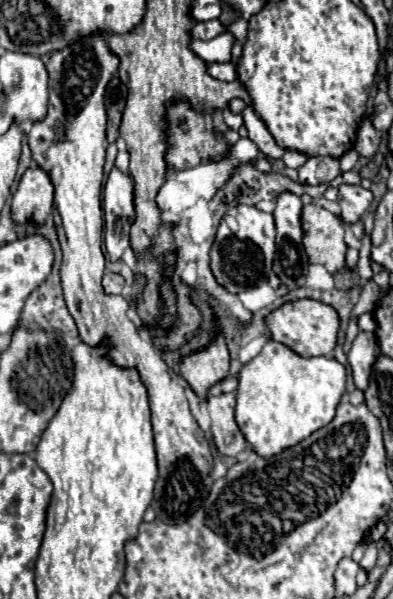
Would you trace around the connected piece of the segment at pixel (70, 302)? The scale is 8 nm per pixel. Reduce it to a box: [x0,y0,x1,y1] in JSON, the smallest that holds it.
[28,34,212,524]

